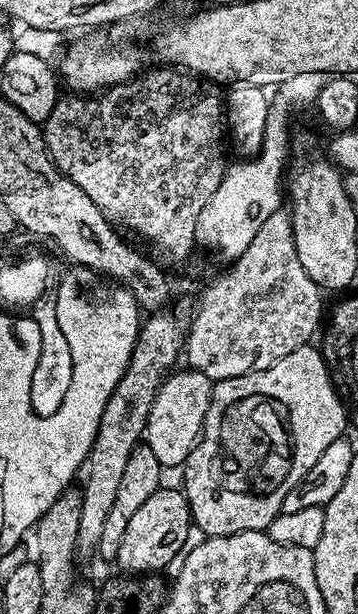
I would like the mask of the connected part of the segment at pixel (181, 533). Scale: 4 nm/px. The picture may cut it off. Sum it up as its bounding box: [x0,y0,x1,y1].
[115,485,194,573]

